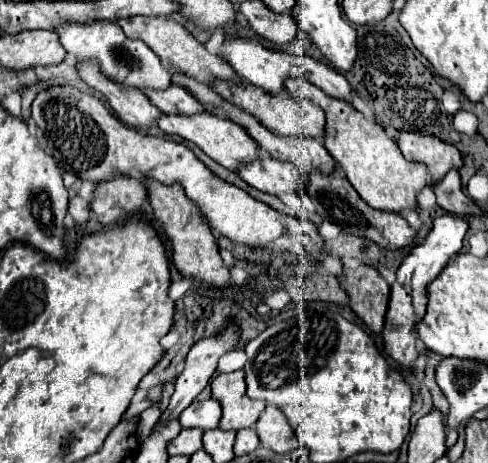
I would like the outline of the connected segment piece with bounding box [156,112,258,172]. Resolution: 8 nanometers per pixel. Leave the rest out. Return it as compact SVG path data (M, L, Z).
M208 112L202 114L194 114L194 116L174 116L174 114L160 114L158 116L158 126L160 130L164 130L166 134L176 134L184 140L194 142L196 146L200 146L214 162L222 164L228 170L238 170L240 166L252 162L258 156L258 144L248 136L248 132L234 124L232 120L224 120L218 116L212 116Z

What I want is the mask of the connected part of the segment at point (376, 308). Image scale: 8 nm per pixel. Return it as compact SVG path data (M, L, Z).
M362 264L356 270L342 268L344 290L350 296L350 306L356 316L374 332L380 334L384 328L384 316L390 296L388 282L380 276L374 266Z

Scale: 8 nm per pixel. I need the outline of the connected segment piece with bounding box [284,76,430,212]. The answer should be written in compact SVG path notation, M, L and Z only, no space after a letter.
M288 76L284 86L290 94L308 98L326 112L326 132L322 136L324 146L332 154L332 158L340 162L348 182L354 186L364 202L368 202L372 208L390 212L416 208L416 194L426 186L426 180L430 178L430 172L424 164L414 164L412 160L406 160L396 142L382 130L382 126L368 120L348 102L324 96L324 92L310 84L310 80L302 80L302 76Z

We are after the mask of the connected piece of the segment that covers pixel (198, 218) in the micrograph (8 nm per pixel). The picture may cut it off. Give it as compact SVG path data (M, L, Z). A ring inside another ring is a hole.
M144 180L144 182L148 188L148 200L152 204L154 216L162 224L164 234L172 240L172 258L174 258L174 264L180 270L180 274L202 280L208 286L218 286L218 288L232 286L228 266L224 264L224 260L218 252L214 234L212 234L210 226L206 224L206 218L198 212L196 204L186 198L186 192L182 192L182 186L180 184L166 186L166 184L158 184L156 180Z

